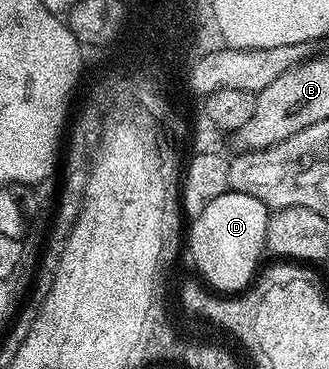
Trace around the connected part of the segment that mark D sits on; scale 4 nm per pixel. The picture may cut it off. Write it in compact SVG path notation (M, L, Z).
M229 189L192 219L188 226L190 258L207 287L218 292L242 292L255 281L258 261L264 258L270 215L271 211L256 196Z

